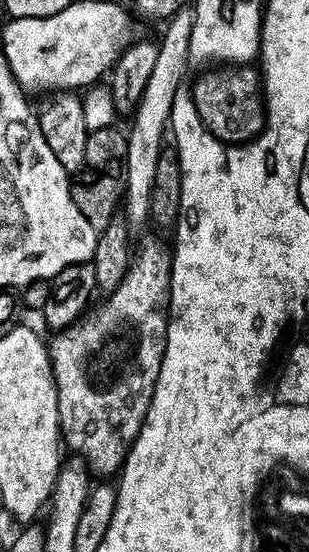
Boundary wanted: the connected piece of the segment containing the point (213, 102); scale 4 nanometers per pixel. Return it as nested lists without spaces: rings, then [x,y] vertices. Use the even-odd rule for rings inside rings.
[[[220,66],[217,72],[201,71],[200,77],[190,84],[193,104],[197,108],[200,122],[208,127],[208,132],[214,134],[224,144],[246,144],[256,139],[264,130],[266,119],[266,101],[264,98],[264,85],[262,77],[255,67]]]

